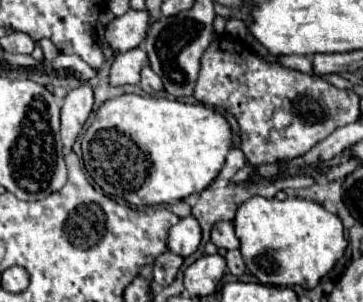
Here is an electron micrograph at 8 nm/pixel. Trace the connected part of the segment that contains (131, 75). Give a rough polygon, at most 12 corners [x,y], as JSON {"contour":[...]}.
{"contour":[[141,48],[117,54],[109,86],[139,84],[149,64]]}

